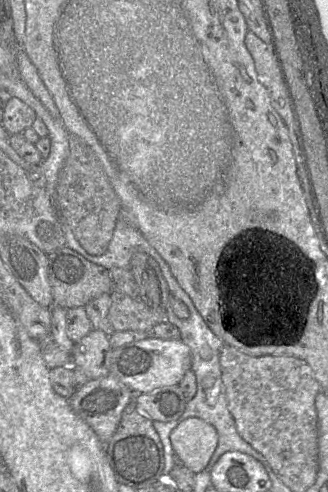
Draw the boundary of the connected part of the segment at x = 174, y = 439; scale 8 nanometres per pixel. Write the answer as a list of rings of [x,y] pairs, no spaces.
[[[199,418],[180,423],[170,435],[174,454],[181,465],[196,474],[204,471],[216,449],[215,428]]]

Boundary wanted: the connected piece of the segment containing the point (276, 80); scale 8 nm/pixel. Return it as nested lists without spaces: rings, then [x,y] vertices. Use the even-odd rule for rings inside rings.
[[[247,31],[245,45],[254,61],[259,80],[268,91],[272,107],[287,128],[289,140],[295,140],[295,126],[289,98],[269,42],[263,42],[253,32]]]

